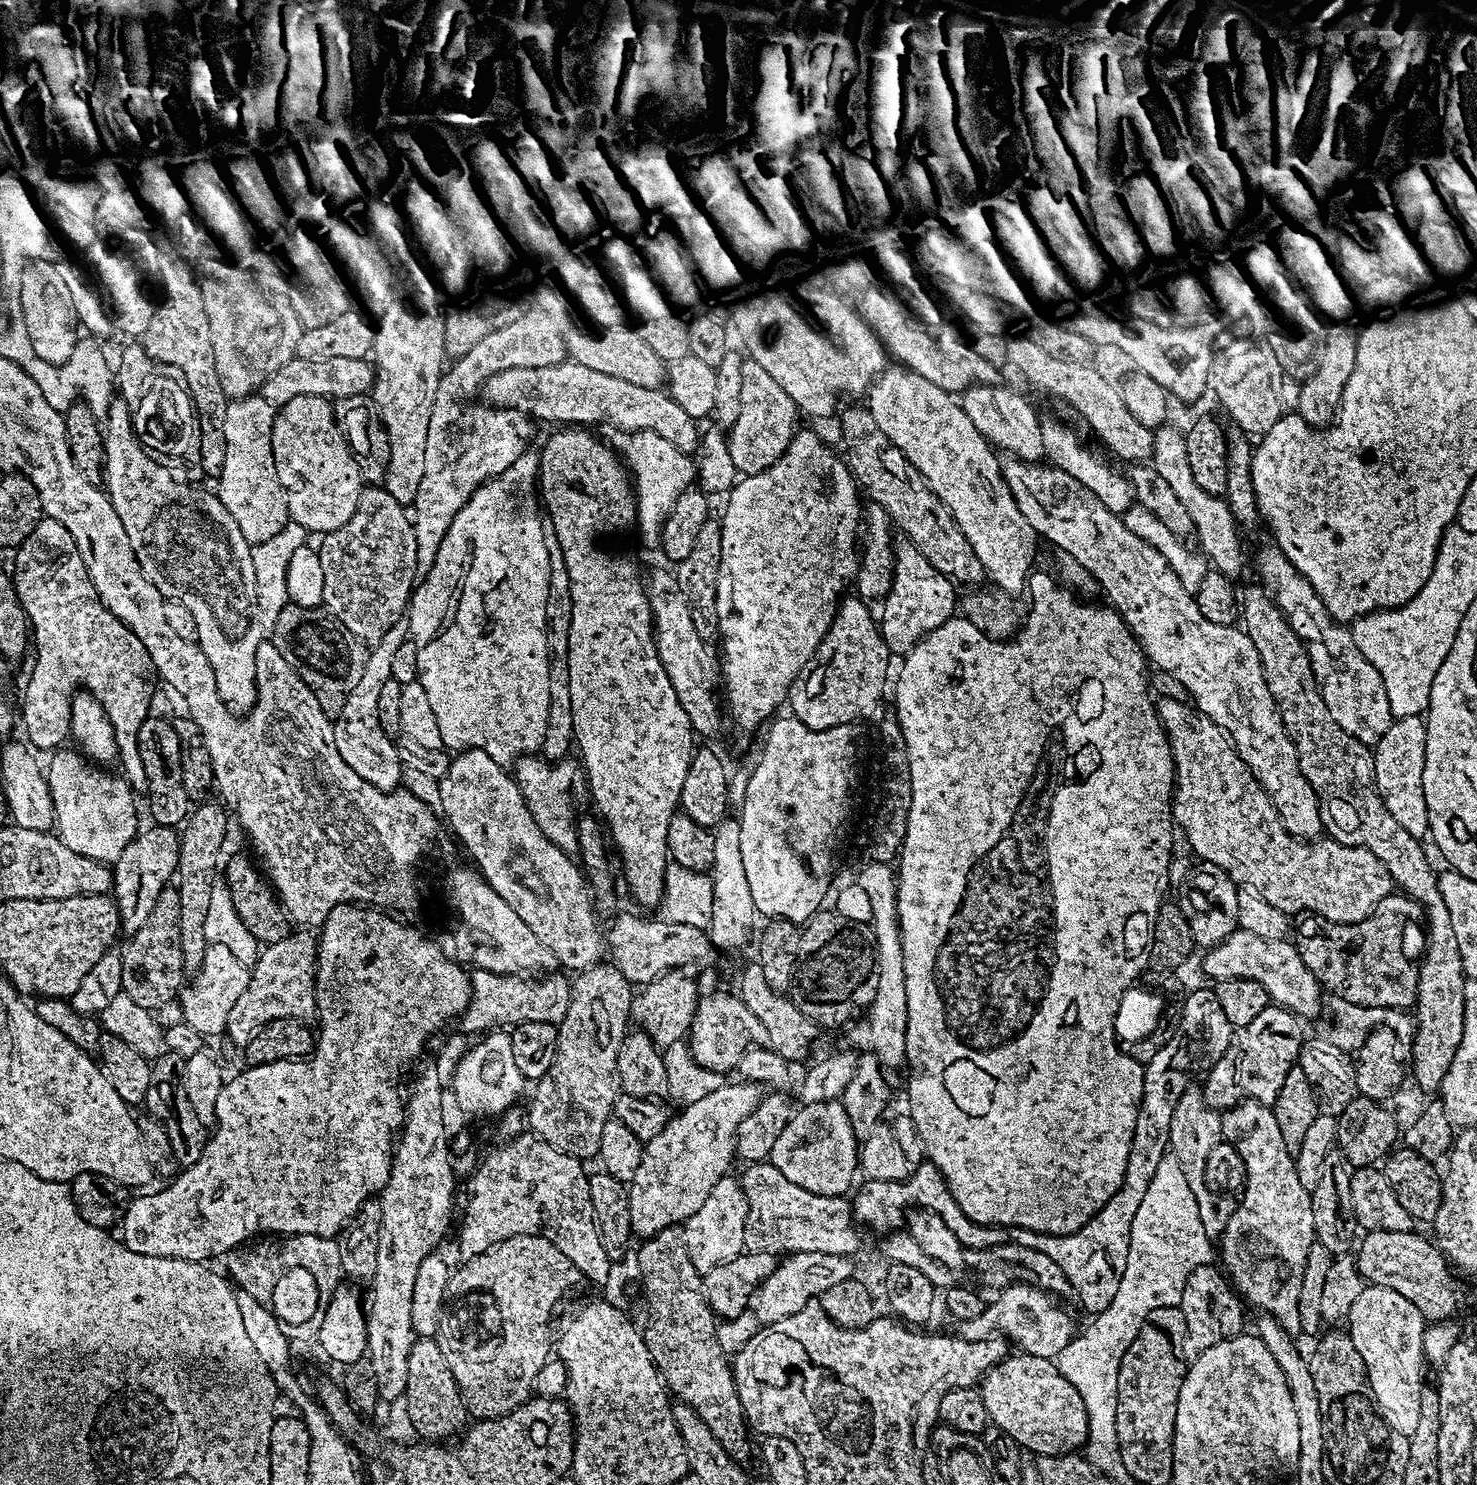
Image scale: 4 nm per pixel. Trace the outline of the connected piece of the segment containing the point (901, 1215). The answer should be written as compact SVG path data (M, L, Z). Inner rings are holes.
M923 1162L915 1165L914 1171L907 1180L864 1180L861 1188L855 1189L856 1197L851 1197L852 1215L857 1225L865 1224L868 1228L873 1228L876 1232L891 1233L899 1229L905 1223L906 1211L904 1208L927 1210L936 1212L947 1229L958 1238L958 1242L965 1250L985 1249L988 1245L987 1227L973 1223L968 1216L962 1214L962 1210L954 1202L948 1187L940 1179L940 1171L930 1162Z

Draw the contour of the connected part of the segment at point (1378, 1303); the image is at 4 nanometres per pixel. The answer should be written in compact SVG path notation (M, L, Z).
M1377 1284L1365 1286L1346 1318L1348 1337L1354 1342L1358 1354L1362 1354L1362 1362L1366 1366L1376 1411L1388 1427L1406 1437L1418 1430L1422 1390L1426 1387L1426 1361L1422 1346L1425 1327L1424 1316L1414 1302Z

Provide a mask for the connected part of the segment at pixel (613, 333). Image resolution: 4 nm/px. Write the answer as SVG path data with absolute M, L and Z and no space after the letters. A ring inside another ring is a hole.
M606 326L597 328L569 327L566 332L568 356L576 364L590 366L590 370L599 370L601 374L610 374L610 378L623 378L634 382L634 386L663 389L666 384L666 362L646 346L639 331L631 326Z

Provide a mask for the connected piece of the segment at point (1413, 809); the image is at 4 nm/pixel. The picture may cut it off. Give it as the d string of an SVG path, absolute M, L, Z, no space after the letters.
M1402 716L1393 719L1390 730L1382 734L1382 738L1374 746L1374 774L1376 775L1376 789L1386 806L1386 810L1398 826L1405 828L1411 836L1424 838L1429 835L1428 831L1428 811L1426 810L1426 798L1424 797L1424 787L1422 786L1422 770L1426 766L1426 734L1424 733L1426 724L1419 716Z

